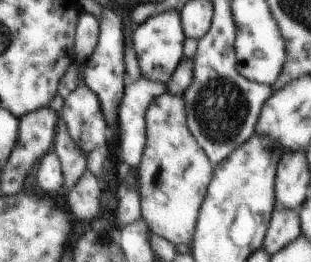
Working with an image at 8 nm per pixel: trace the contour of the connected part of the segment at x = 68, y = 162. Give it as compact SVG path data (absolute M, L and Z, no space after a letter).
M61 120L61 128L57 128L53 150L61 161L64 186L67 192L86 171L88 154L71 138L67 125Z

